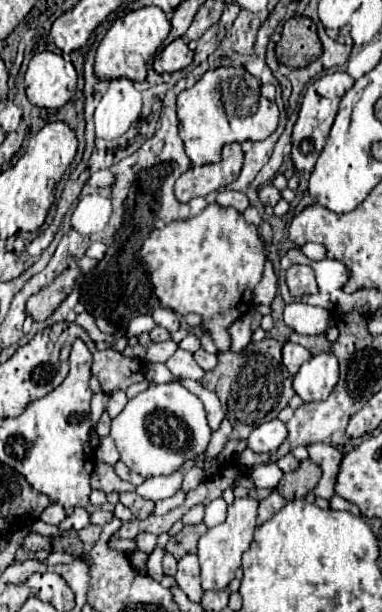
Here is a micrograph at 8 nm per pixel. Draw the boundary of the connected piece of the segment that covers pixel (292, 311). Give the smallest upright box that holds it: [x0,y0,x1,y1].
[284,303,334,335]

